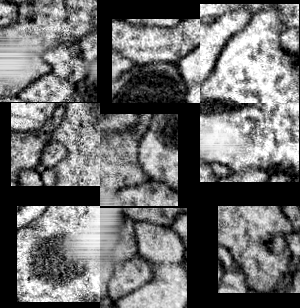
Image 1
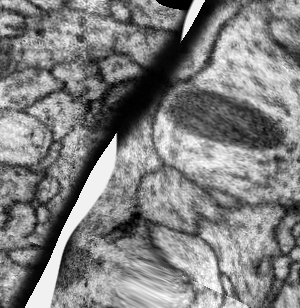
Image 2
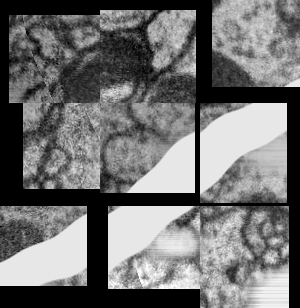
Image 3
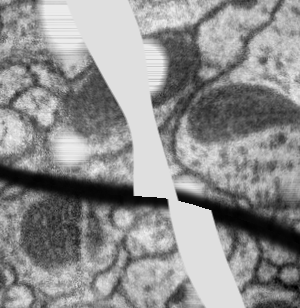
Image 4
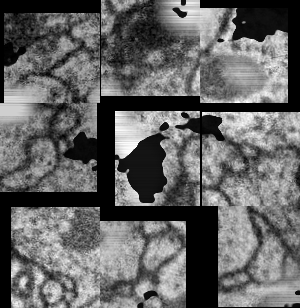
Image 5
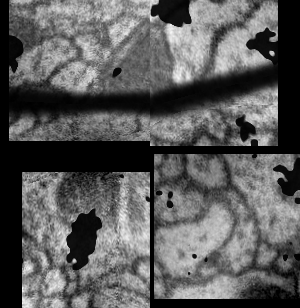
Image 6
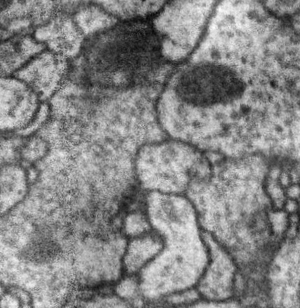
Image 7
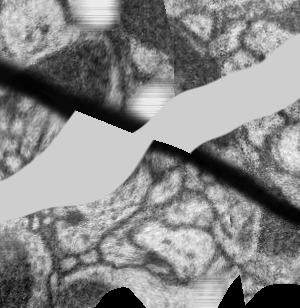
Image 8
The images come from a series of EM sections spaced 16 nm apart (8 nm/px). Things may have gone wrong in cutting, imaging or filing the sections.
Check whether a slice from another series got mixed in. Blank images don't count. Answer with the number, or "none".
none

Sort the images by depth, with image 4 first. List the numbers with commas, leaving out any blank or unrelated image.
4, 8, 6, 3, 1, 2, 5, 7

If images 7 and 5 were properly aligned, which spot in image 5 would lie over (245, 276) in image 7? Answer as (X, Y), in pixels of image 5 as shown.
(296, 258)

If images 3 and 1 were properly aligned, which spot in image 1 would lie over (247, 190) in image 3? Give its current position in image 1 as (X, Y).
(265, 156)

